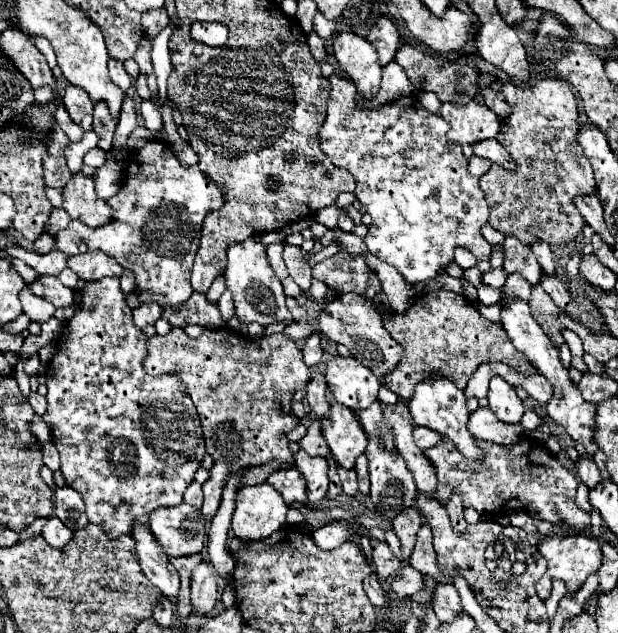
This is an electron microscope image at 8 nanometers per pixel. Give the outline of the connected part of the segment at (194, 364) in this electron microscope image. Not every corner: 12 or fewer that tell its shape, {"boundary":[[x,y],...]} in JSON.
{"boundary":[[230,328],[146,342],[178,376],[214,458],[204,518],[238,466],[292,462],[284,432],[310,380],[284,334]]}

